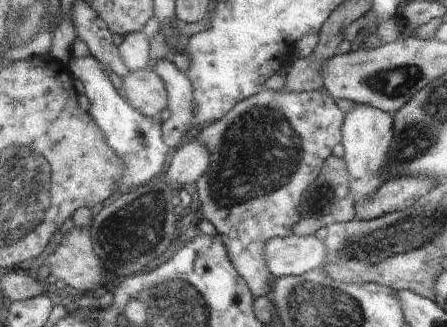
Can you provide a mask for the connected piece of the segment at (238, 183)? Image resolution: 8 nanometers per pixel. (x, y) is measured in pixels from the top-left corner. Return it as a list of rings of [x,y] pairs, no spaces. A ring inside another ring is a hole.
[[[266,89],[248,100],[237,102],[228,115],[204,126],[196,138],[196,142],[202,142],[210,152],[208,170],[196,180],[199,208],[204,218],[216,228],[222,244],[228,249],[229,259],[256,297],[270,294],[272,273],[267,265],[266,243],[286,238],[292,224],[300,220],[298,206],[302,192],[315,182],[324,161],[332,154],[332,148],[342,140],[342,120],[345,120],[342,110],[336,106],[330,93]]]

